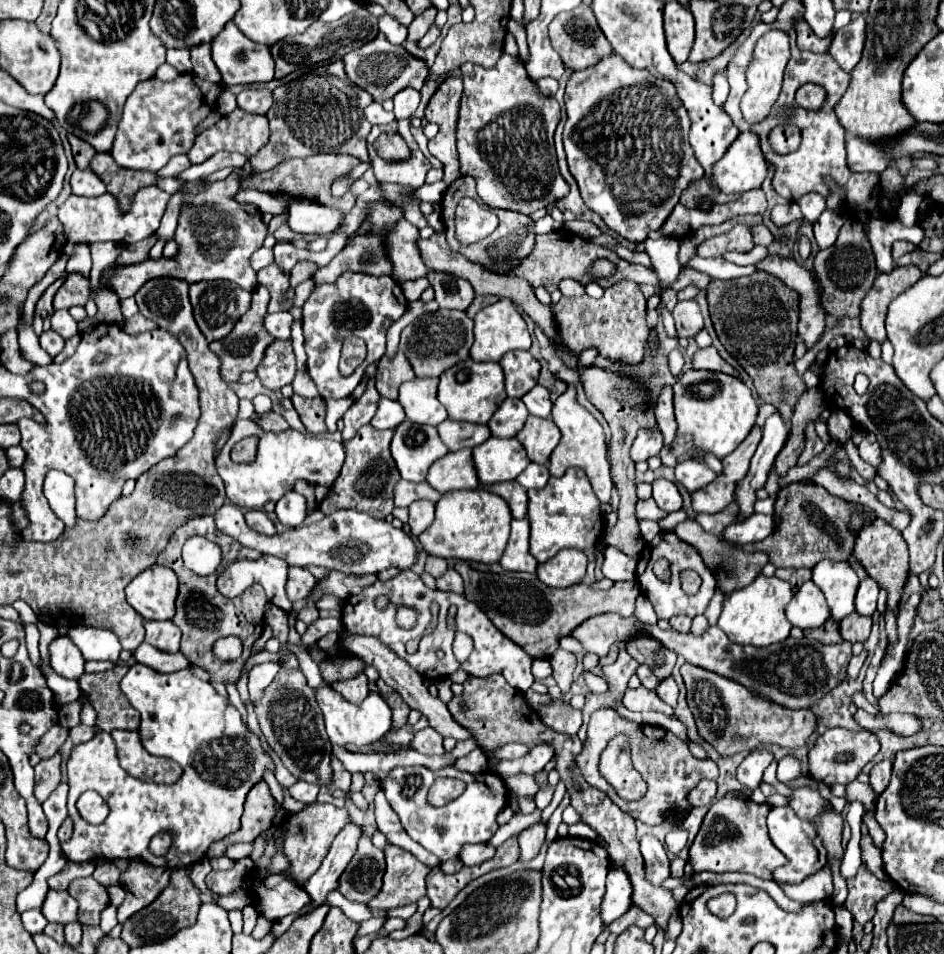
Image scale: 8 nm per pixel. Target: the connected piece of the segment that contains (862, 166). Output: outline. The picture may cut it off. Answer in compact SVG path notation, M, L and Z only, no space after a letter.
M847 138L847 164L851 172L881 174L889 166L889 158L885 158L885 154L877 150L877 146L861 142L861 138Z

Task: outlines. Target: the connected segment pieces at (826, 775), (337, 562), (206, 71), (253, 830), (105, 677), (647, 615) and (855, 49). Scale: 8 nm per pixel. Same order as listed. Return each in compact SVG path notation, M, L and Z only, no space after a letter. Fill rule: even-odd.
M831 728L825 734L821 734L817 738L815 746L809 750L809 778L821 780L827 786L833 786L837 782L849 784L859 776L859 772L865 768L865 764L875 758L879 748L881 748L881 744L879 744L877 734L873 734L869 730L853 731L845 728ZM841 752L851 752L855 758L849 764L837 764L837 754L841 754Z
M225 504L215 512L215 526L219 532L239 540L243 546L277 556L289 566L325 566L329 570L343 570L349 574L377 574L391 566L409 570L417 556L413 540L403 530L397 530L391 522L375 520L359 510L339 510L315 524L265 536L247 526L243 512L235 504Z
M209 44L193 46L191 48L191 62L193 62L193 74L207 80L207 82L221 82L221 74L217 66L211 60L211 48Z
M259 782L257 786L251 788L251 792L245 800L245 812L241 818L241 828L235 834L231 834L229 838L215 842L207 850L207 858L223 856L227 844L253 842L271 824L275 814L277 814L277 808L275 808L275 800L271 796L271 790L269 790L267 782Z
M117 664L113 670L99 674L83 674L79 678L81 692L87 694L89 704L97 710L95 726L105 732L113 730L137 730L139 714L119 688L123 674L129 670L127 664Z
M639 594L639 598L637 598L635 616L637 616L637 618L641 618L641 622L653 622L653 624L657 624L657 616L655 616L655 610L653 610L651 602L649 602L649 600L647 600L643 594Z
M859 16L851 20L845 28L835 32L829 54L837 60L837 64L845 72L851 72L861 58L863 42L865 42L865 18Z

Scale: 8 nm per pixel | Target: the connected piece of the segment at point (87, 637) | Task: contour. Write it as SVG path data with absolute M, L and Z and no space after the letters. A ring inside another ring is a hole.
M71 626L67 634L75 646L81 650L85 660L109 660L117 662L121 654L119 638L111 630L89 628L89 626Z

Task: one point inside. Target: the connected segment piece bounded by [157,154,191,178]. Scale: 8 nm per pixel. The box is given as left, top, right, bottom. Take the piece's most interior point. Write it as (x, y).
(177, 164)

